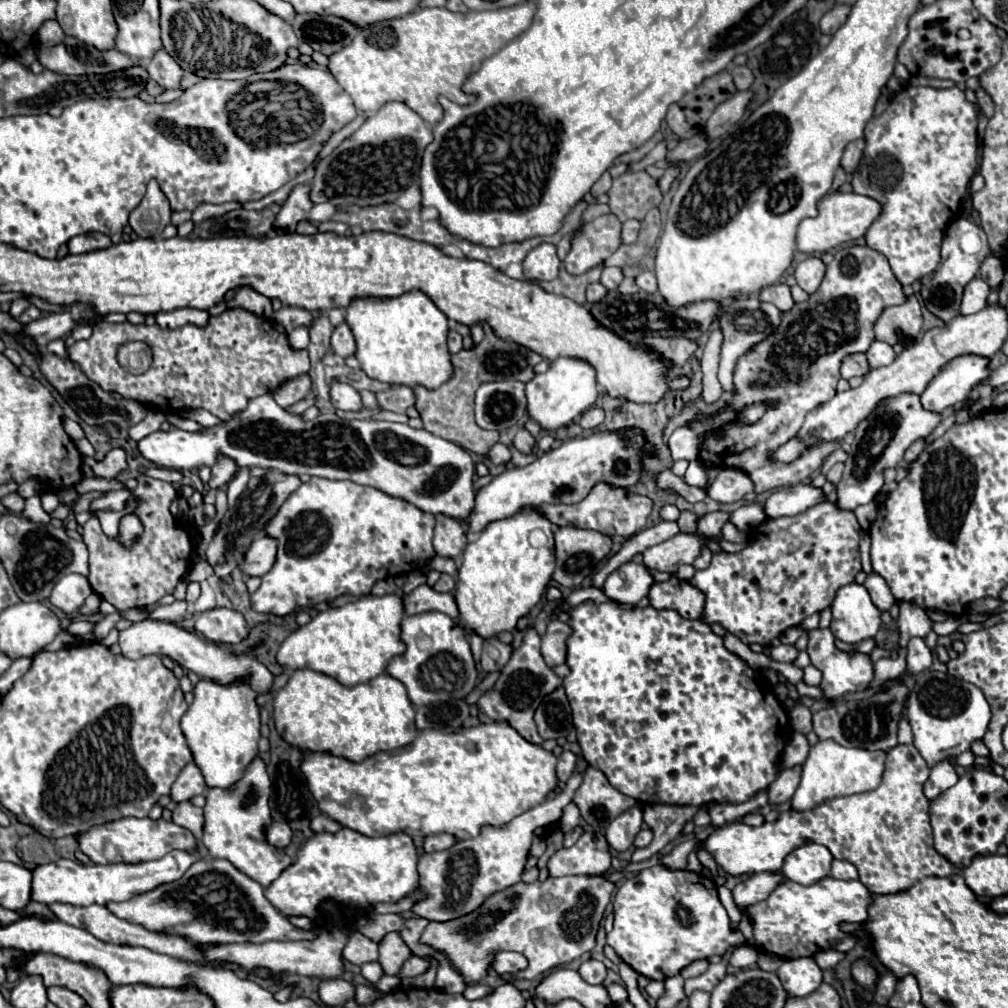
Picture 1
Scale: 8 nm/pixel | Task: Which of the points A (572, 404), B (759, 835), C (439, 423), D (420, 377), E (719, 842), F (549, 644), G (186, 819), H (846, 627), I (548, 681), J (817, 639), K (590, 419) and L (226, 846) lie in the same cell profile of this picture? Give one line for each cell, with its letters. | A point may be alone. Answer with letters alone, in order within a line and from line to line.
A
B E
C
D
F
G
H
I
J
K
L

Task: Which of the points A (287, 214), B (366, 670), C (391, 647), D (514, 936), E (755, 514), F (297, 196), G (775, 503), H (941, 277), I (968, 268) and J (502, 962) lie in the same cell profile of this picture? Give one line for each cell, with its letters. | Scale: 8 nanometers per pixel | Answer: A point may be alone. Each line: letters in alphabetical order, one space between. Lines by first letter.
A F
B C
D
E
G
H I
J

